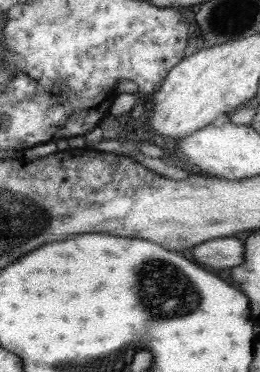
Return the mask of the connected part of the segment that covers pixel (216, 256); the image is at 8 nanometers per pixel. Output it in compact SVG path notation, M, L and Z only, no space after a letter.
M234 236L208 240L192 249L192 257L202 266L222 269L233 268L244 261L244 244Z

